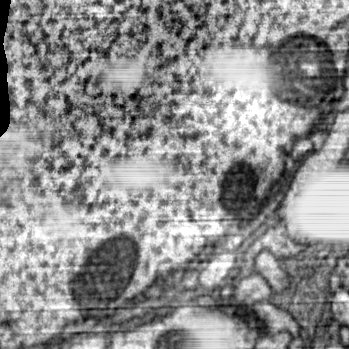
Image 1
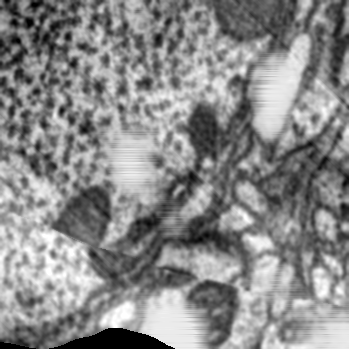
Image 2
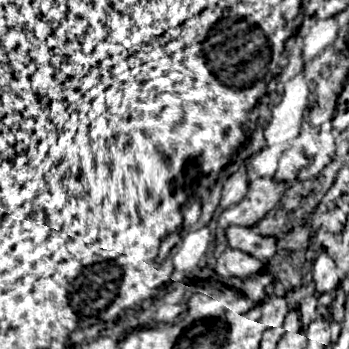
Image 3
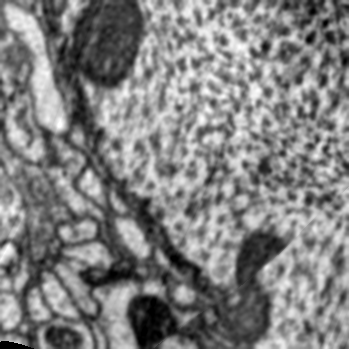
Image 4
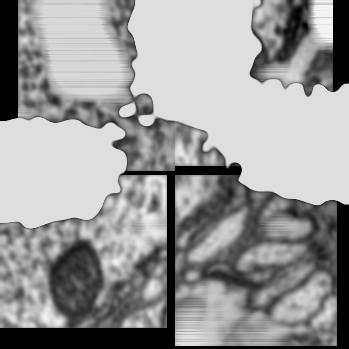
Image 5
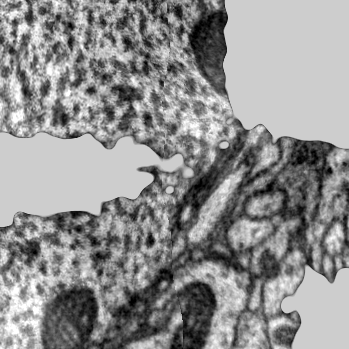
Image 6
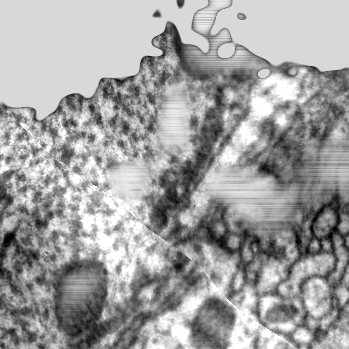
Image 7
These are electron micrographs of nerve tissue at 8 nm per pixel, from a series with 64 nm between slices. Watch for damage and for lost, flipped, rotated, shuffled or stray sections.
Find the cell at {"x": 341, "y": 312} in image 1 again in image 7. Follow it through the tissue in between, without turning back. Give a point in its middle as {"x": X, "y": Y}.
{"x": 324, "y": 226}

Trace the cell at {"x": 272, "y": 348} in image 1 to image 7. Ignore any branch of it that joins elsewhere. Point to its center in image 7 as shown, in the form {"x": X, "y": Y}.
{"x": 285, "y": 250}

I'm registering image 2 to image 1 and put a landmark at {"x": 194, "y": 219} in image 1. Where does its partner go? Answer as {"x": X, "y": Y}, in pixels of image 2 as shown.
{"x": 163, "y": 157}

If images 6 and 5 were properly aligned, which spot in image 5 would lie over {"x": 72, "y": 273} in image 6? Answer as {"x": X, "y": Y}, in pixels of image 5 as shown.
{"x": 71, "y": 235}

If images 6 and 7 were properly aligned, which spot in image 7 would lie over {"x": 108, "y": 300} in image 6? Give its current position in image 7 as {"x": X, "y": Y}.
{"x": 125, "y": 270}

